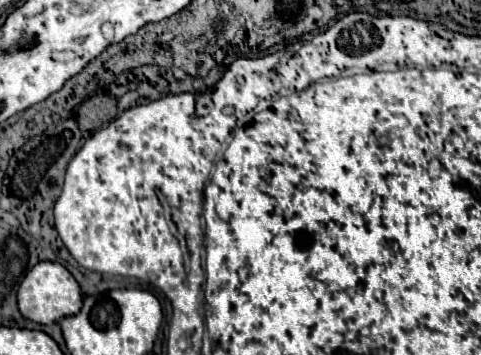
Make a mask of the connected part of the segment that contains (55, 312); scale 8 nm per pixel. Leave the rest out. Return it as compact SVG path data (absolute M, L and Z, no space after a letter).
M39 262L35 264L29 274L23 278L19 292L17 292L17 300L19 300L19 310L21 314L37 324L55 324L65 316L73 316L81 310L83 304L83 296L79 290L77 280L71 276L71 272L57 264L57 262Z

